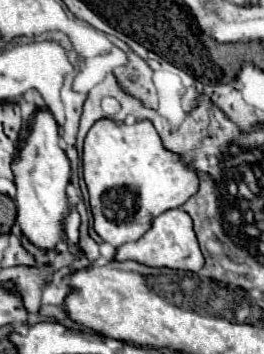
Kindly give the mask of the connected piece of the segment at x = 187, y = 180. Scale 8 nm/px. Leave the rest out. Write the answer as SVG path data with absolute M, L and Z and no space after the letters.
M108 117L98 119L86 135L82 167L94 215L94 231L114 247L138 241L150 229L154 217L182 207L200 187L198 171L182 155L164 147L148 119L132 125Z

